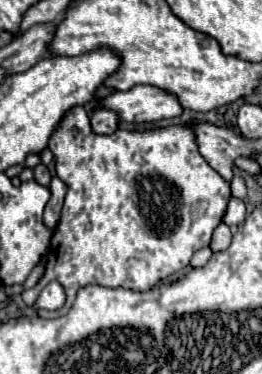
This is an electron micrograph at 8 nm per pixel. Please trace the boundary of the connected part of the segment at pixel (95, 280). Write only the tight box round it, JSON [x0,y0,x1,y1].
[21,106,231,318]

